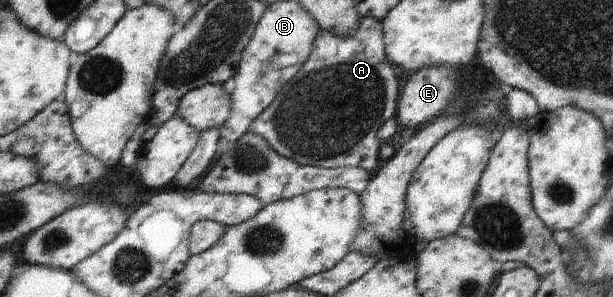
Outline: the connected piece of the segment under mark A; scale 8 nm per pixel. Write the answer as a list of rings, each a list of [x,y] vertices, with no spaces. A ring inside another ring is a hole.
[[[363,16],[359,21],[357,30],[350,36],[337,36],[335,33],[320,30],[313,43],[312,51],[308,59],[302,64],[300,71],[288,82],[282,86],[282,89],[277,93],[274,101],[250,124],[249,131],[259,135],[266,140],[276,153],[279,153],[285,158],[293,159],[296,163],[303,166],[320,166],[323,168],[343,168],[346,166],[356,166],[368,170],[371,177],[378,171],[382,161],[379,157],[379,149],[381,148],[380,141],[377,139],[377,133],[382,124],[390,118],[396,118],[396,108],[398,96],[400,93],[400,83],[398,77],[394,73],[394,66],[387,58],[385,52],[385,43],[383,42],[383,31],[381,21],[377,19]]]

